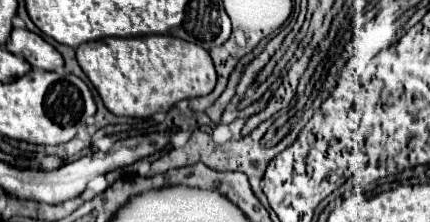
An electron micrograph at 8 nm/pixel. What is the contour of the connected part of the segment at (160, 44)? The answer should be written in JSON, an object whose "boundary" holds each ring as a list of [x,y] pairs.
{"boundary":[[[171,35],[89,41],[77,47],[77,61],[99,91],[105,107],[119,117],[147,119],[153,113],[167,113],[181,99],[209,95],[217,81],[209,53],[195,43]]]}

